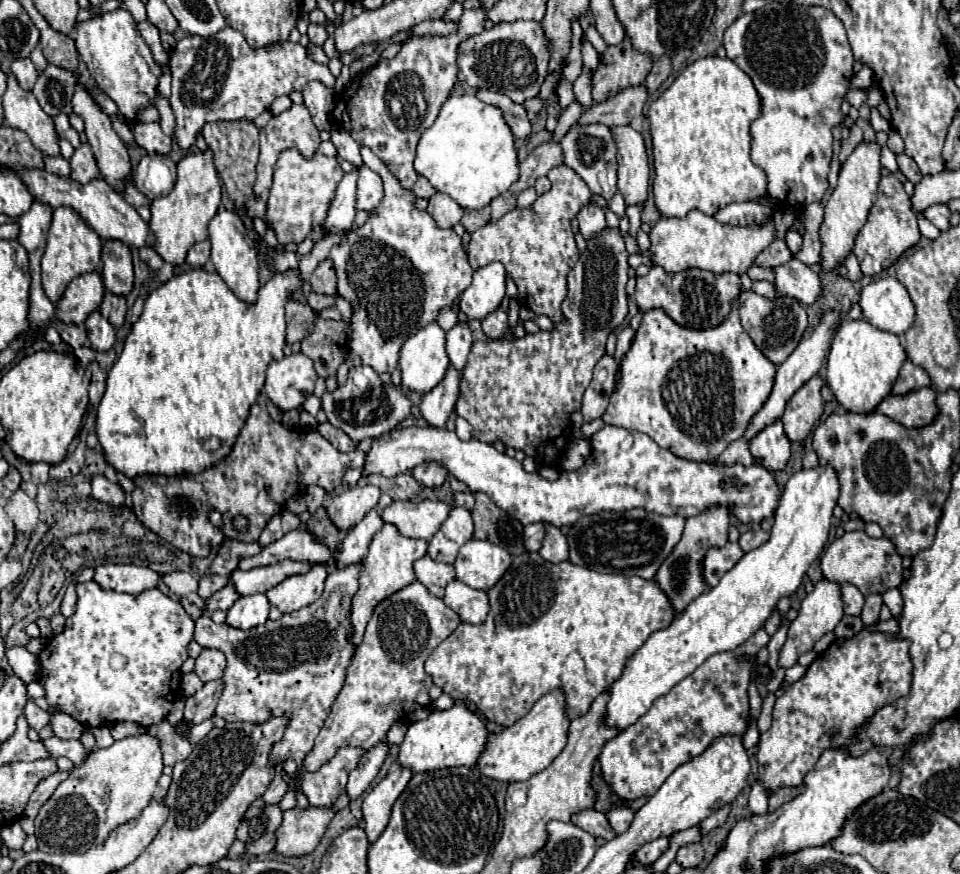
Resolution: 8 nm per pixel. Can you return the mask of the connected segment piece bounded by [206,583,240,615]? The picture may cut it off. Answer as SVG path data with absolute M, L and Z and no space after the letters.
M228 583L224 589L216 591L210 599L206 599L206 615L210 615L216 609L228 611L236 599L240 599L240 593L236 591L236 587L232 583Z

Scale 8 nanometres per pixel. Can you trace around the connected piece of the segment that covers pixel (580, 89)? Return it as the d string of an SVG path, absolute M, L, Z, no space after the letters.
M584 67L582 73L580 73L580 77L574 81L574 95L576 95L576 101L580 101L580 103L584 105L584 109L588 109L588 107L592 105L592 97L590 97L590 89L592 89L590 77L592 77L592 75L590 75L590 69Z

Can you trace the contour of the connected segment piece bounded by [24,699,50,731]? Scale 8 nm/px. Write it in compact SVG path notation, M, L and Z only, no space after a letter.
M30 699L30 701L28 701L28 705L26 705L26 709L24 709L24 717L26 717L26 721L28 721L28 725L30 725L32 729L40 731L40 729L48 723L50 713L42 711L40 707L36 707L36 703Z

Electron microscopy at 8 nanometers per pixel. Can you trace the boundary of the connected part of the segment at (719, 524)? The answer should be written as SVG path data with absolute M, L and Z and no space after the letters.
M712 507L712 511L704 511L704 515L698 515L686 521L682 539L672 549L672 553L664 559L664 563L656 573L656 583L670 599L676 613L682 613L698 595L702 595L708 589L702 575L702 561L708 549L722 547L728 541L728 527L730 527L730 515L728 511L724 511L724 507Z

